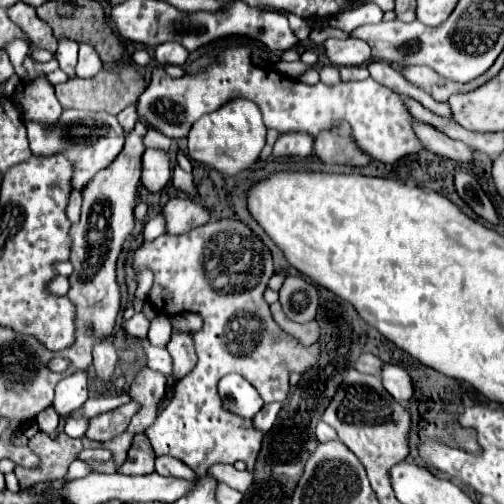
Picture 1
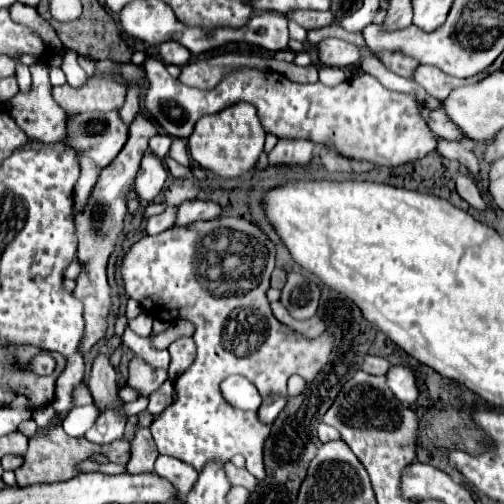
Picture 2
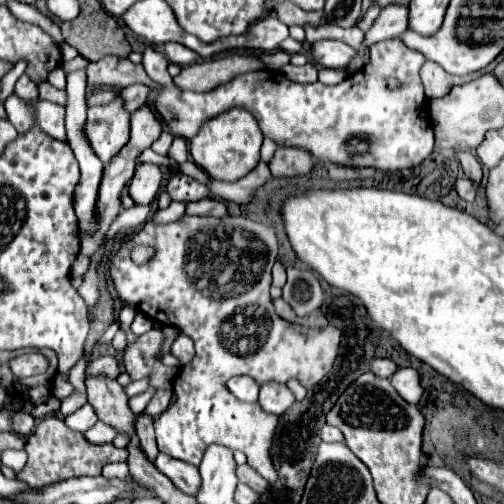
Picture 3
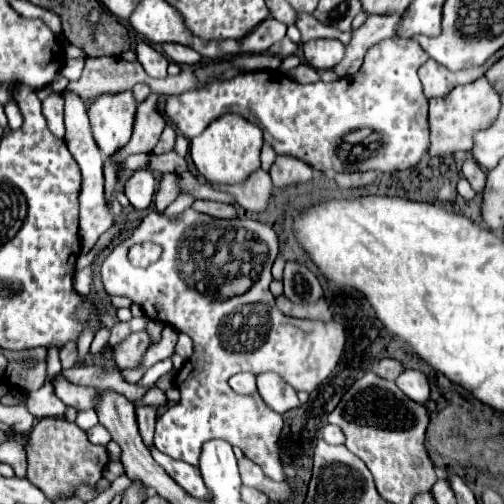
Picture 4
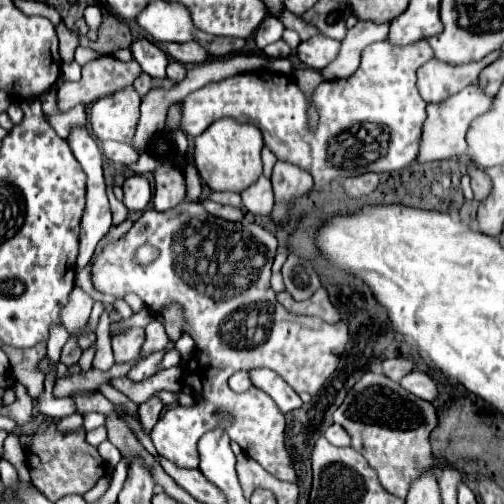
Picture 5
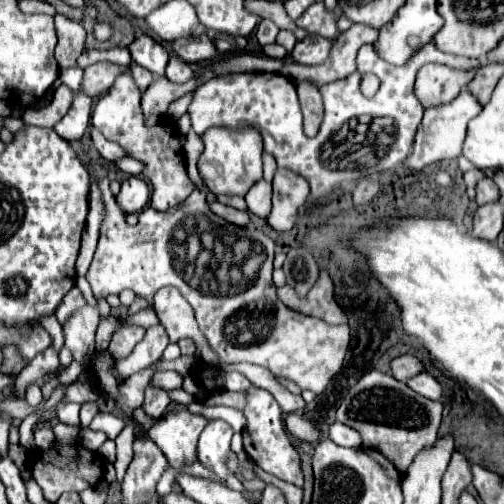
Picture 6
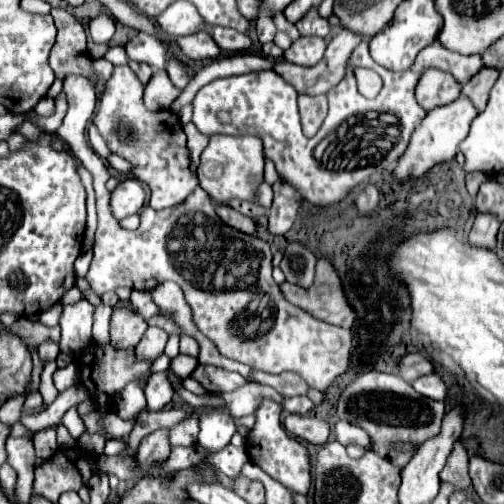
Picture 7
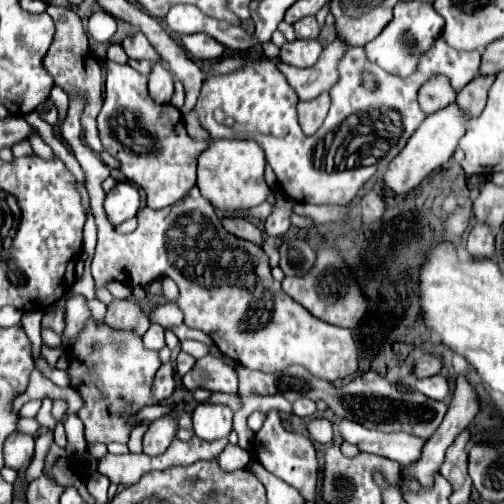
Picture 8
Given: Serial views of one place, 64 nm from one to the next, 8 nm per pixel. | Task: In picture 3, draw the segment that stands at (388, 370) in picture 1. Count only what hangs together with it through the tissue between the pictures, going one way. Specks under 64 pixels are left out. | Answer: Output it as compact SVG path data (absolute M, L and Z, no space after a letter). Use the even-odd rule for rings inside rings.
M398 368L398 372L392 376L390 382L408 404L420 402L424 388L420 384L420 374L414 368Z

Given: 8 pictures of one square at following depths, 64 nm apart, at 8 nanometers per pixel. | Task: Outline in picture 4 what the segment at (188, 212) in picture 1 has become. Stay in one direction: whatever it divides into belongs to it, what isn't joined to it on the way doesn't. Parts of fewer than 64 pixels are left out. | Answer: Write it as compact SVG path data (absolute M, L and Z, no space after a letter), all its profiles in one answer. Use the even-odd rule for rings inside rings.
M196 200L192 204L192 208L198 212L204 212L208 216L214 216L214 218L236 218L238 216L234 206L222 204L222 202L212 202L212 200Z

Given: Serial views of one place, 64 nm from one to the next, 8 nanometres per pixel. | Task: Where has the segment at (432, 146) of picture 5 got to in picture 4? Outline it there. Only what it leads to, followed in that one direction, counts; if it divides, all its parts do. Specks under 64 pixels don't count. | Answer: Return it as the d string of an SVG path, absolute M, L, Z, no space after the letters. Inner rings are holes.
M482 76L472 84L454 88L446 98L430 100L430 146L428 156L446 156L454 152L466 152L472 148L474 132L486 128L500 110L500 96L492 84Z

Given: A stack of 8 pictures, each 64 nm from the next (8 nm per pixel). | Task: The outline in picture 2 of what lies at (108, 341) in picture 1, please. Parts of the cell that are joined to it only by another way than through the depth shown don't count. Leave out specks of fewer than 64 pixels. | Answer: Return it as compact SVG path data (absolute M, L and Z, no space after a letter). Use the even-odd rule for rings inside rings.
M98 356L92 364L92 372L88 378L88 390L92 394L94 406L100 412L120 412L122 400L118 396L118 382L116 382L116 372L110 366L108 356Z

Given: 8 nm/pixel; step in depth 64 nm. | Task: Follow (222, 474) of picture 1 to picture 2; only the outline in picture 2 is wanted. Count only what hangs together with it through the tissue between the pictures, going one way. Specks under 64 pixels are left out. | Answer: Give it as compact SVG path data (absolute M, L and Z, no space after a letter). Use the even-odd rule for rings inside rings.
M232 462L226 464L226 472L228 472L232 486L244 486L248 490L254 490L258 484L258 478L254 478L246 468L236 468Z

